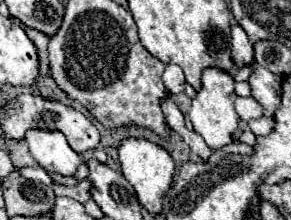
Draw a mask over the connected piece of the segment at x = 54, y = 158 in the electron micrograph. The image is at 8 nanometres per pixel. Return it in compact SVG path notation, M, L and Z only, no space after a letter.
M32 129L26 135L26 143L32 157L48 173L74 175L78 165L82 163L82 157L68 145L66 137L60 131Z

